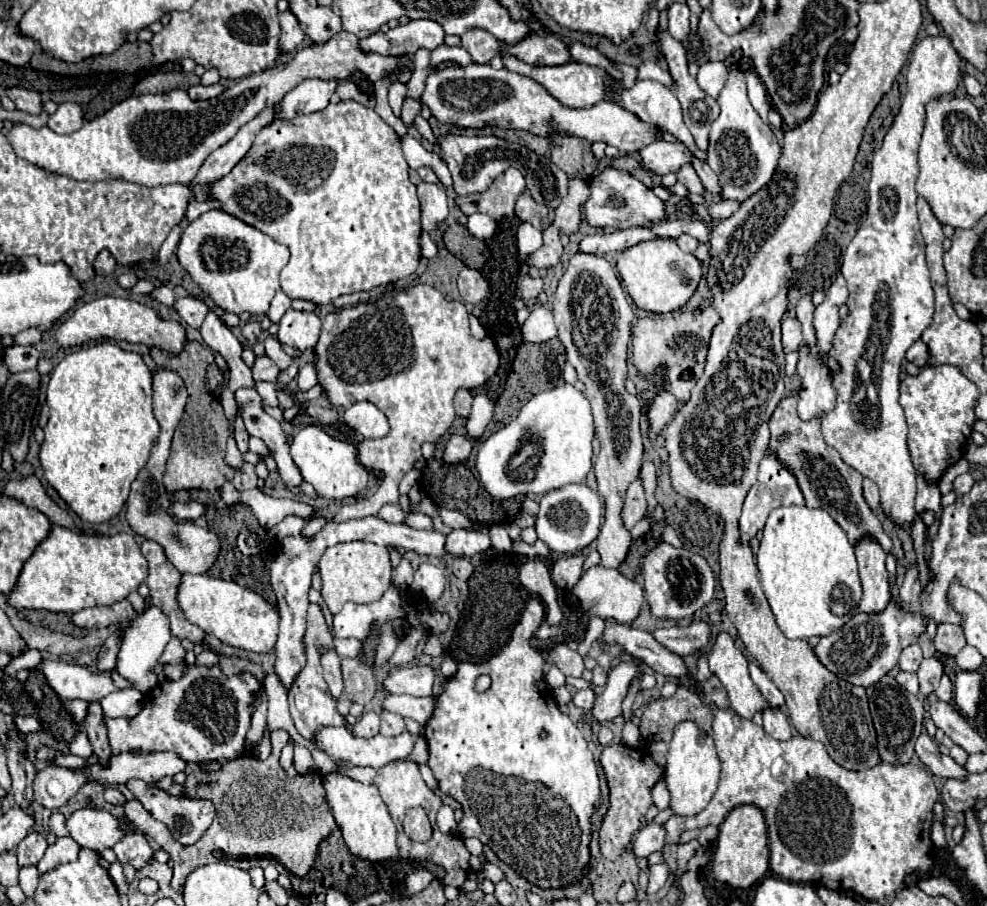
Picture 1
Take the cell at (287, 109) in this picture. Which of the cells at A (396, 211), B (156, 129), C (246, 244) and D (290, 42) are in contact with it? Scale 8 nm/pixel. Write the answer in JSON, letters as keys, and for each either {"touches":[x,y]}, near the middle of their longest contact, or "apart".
{"A":{"touches":[302,114]},"B":{"touches":[302,82]},"C":"apart","D":"apart"}

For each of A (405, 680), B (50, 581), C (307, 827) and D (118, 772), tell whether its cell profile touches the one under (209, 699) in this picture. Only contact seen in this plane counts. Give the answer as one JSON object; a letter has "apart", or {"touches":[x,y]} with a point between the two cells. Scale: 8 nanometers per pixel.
{"A":"apart","B":"apart","C":{"touches":[234,758]},"D":{"touches":[166,750]}}

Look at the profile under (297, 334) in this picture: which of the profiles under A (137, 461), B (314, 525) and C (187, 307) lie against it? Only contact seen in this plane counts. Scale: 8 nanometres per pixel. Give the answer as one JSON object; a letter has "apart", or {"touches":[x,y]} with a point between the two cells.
{"A":"apart","B":"apart","C":"apart"}

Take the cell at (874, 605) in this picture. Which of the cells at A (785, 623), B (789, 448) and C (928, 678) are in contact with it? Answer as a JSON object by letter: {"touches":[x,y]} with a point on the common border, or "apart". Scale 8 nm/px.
{"A":{"touches":[859,578]},"B":{"touches":[874,540]},"C":"apart"}

